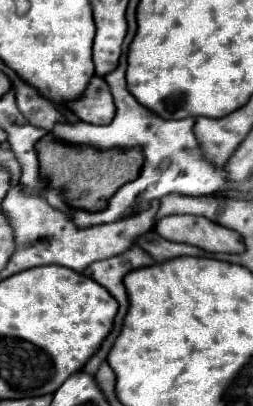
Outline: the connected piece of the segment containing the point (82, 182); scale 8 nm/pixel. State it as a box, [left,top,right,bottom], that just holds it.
[37,133,143,211]

